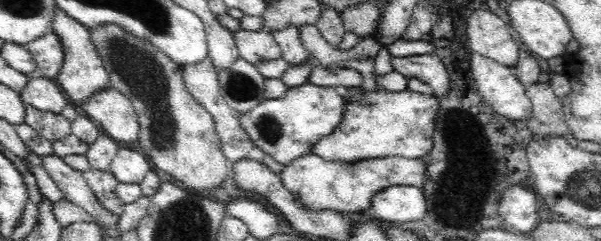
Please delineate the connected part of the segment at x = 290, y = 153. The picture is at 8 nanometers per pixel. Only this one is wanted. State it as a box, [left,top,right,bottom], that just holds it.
[239,83,348,166]

